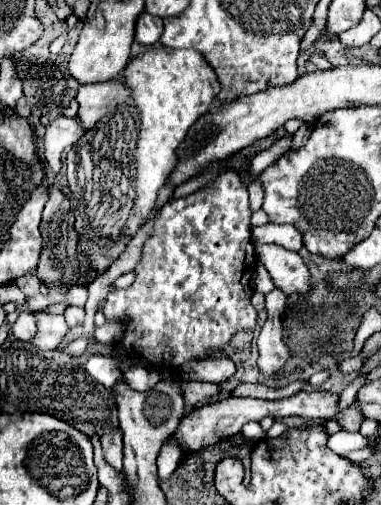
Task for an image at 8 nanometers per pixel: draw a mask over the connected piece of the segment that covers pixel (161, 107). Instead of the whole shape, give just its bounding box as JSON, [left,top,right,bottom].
[67,48,221,274]

